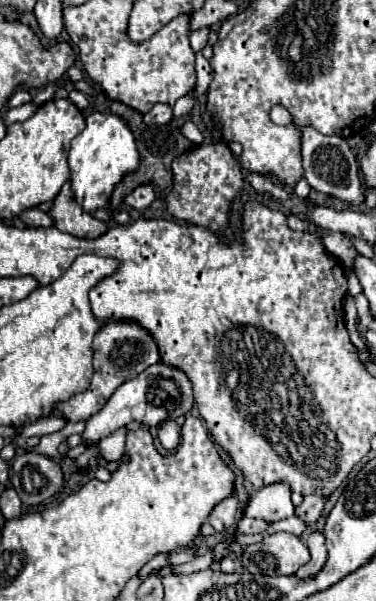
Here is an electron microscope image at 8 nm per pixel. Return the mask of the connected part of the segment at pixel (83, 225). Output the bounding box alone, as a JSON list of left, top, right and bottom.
[48,183,106,239]

